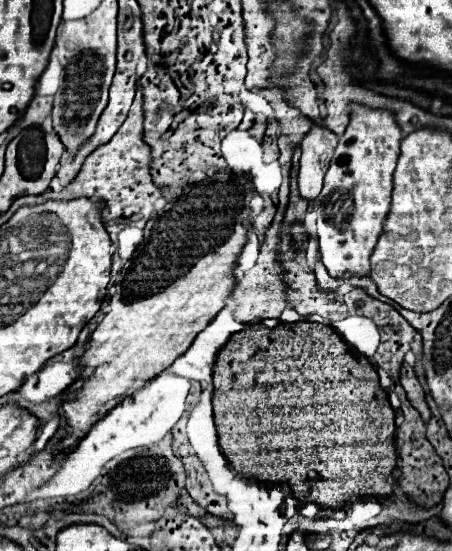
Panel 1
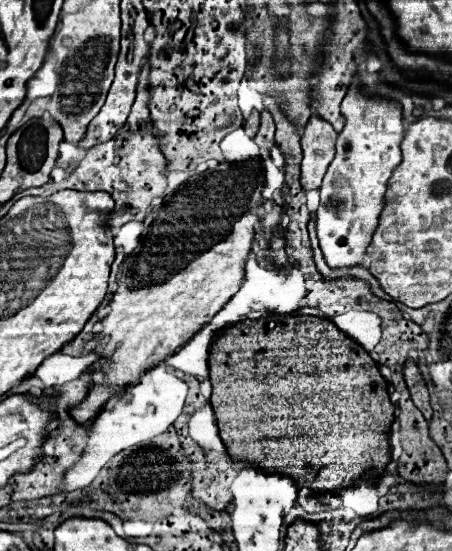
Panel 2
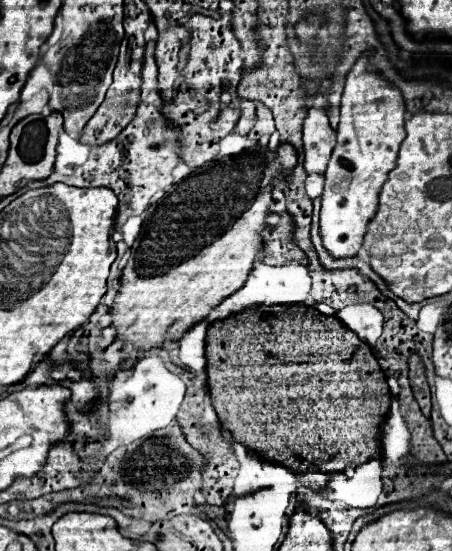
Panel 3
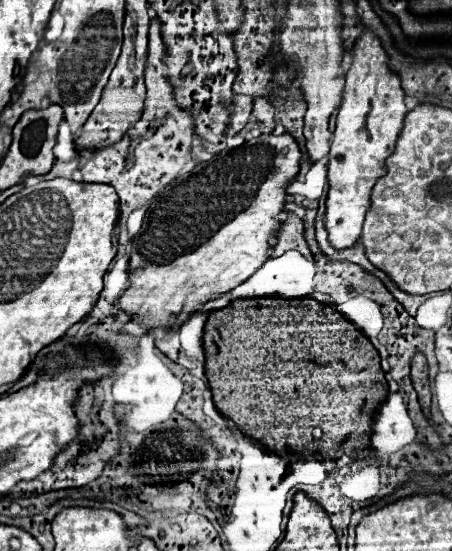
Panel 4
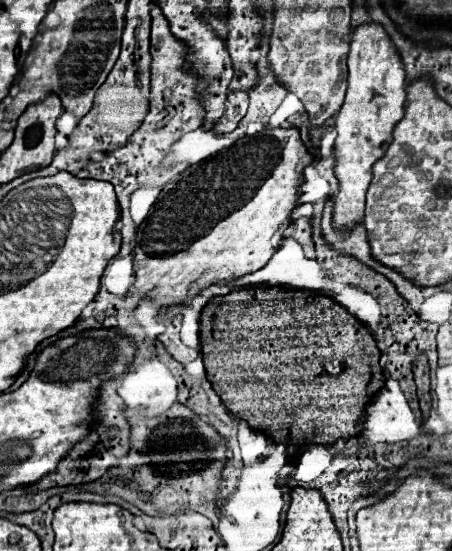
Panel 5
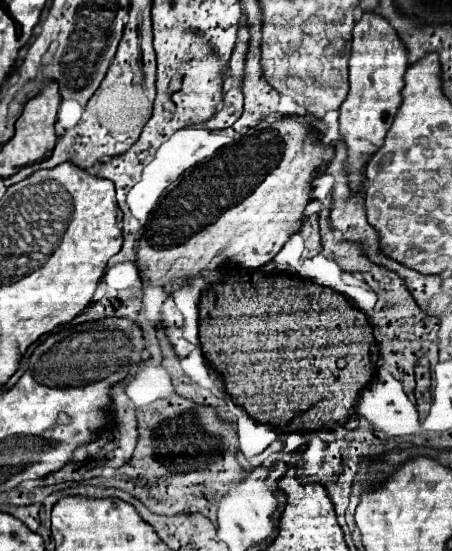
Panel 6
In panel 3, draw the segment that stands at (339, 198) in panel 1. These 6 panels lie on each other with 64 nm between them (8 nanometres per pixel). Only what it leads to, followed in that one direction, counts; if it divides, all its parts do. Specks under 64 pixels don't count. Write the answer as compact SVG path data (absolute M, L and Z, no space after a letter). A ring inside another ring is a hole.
M368 54L360 56L346 76L342 94L338 142L324 174L324 192L320 208L322 246L332 258L358 256L366 226L376 216L378 194L388 180L388 172L396 166L404 132L406 106L396 88L384 78L368 72Z

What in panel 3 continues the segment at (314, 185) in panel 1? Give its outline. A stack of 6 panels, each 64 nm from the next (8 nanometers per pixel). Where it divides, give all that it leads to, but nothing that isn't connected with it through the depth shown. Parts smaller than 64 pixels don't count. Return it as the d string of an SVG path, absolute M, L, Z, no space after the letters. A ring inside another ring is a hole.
M310 108L304 120L304 170L306 174L324 174L336 144L336 132L330 128L326 108Z

